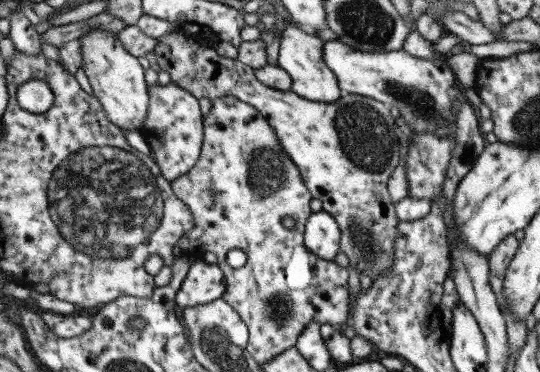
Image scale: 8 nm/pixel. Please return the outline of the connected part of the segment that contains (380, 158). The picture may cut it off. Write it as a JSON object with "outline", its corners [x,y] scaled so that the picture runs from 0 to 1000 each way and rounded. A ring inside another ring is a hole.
{"outline":[[[343,89],[298,97],[283,137],[294,185],[309,191],[315,220],[344,239],[361,266],[383,261],[394,272],[413,258],[444,266],[470,288],[506,344],[524,406],[556,460],[563,500],[580,535],[594,540],[594,565],[617,583],[628,613],[628,672],[646,704],[644,723],[676,737],[687,758],[724,720],[728,645],[739,591],[730,570],[730,546],[717,522],[717,481],[735,444],[739,387],[731,360],[730,301],[704,272],[661,253],[635,250],[617,277],[576,272],[546,247],[517,245],[494,234],[472,212],[470,185],[437,159],[417,156],[398,142],[393,126],[374,126],[363,105]]]}

